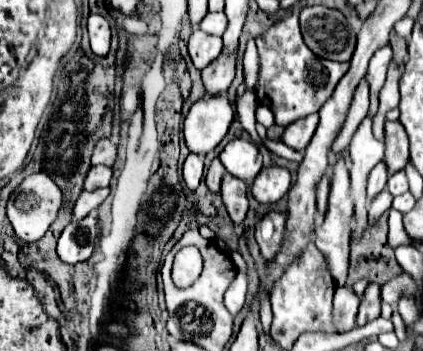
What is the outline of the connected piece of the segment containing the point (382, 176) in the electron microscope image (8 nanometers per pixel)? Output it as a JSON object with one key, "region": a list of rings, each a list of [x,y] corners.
{"region":[[[379,162],[379,164],[371,170],[371,174],[369,174],[369,182],[367,182],[367,198],[369,198],[369,200],[371,200],[373,196],[377,196],[377,194],[385,188],[387,178],[389,178],[387,166],[385,166],[385,162]]]}

